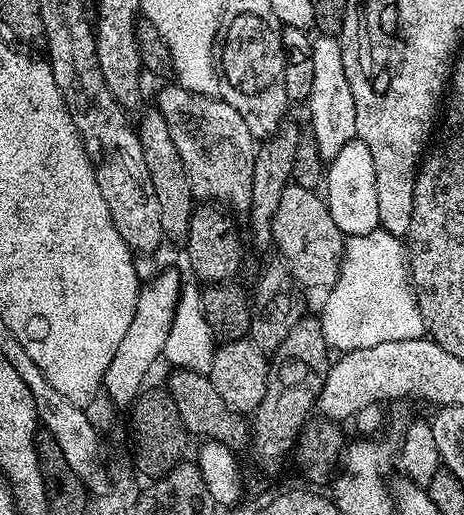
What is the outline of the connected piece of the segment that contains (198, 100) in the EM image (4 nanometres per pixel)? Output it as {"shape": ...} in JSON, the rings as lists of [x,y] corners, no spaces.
{"shape":[[[172,84],[160,92],[157,109],[161,116],[165,116],[165,124],[169,124],[169,136],[173,136],[173,144],[181,156],[181,164],[185,164],[192,199],[203,204],[222,204],[232,211],[250,211],[257,140],[252,137],[245,120],[241,120],[237,108],[230,106],[222,97],[198,94],[184,86]]]}

